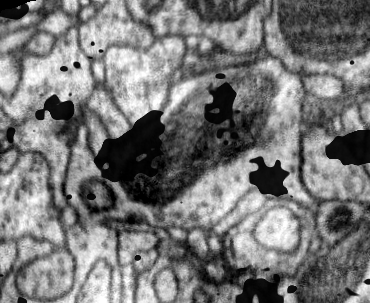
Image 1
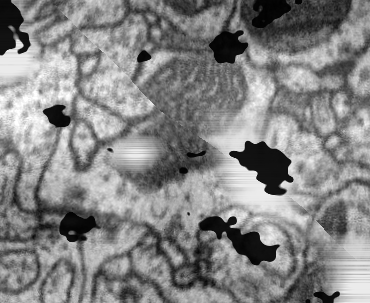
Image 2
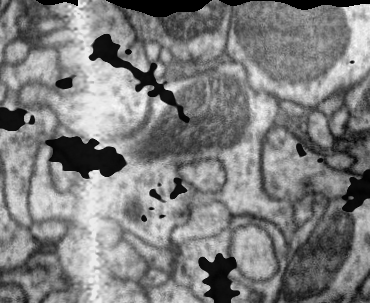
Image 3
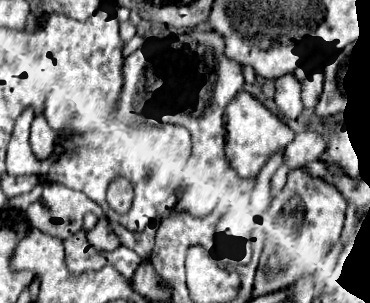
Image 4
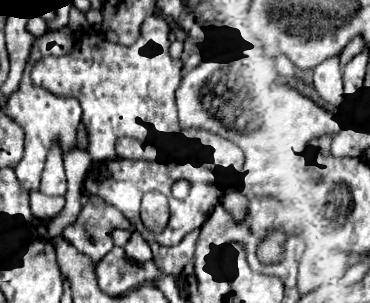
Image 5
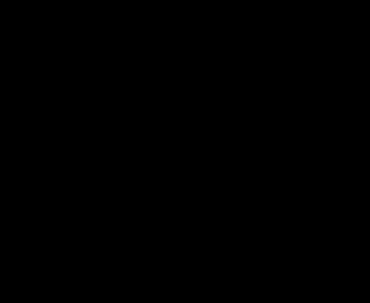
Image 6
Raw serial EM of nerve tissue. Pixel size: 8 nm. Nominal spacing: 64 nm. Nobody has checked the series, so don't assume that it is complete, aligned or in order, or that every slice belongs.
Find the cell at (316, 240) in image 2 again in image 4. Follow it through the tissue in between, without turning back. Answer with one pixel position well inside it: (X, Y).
(262, 189)

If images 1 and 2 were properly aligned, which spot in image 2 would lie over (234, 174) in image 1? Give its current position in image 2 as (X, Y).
(219, 187)

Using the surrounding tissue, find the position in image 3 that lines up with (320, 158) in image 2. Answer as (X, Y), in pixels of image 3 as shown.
(321, 177)

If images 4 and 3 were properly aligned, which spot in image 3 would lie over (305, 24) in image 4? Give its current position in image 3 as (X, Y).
(327, 49)

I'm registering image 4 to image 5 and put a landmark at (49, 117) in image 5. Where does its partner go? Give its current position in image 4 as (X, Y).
(20, 95)

